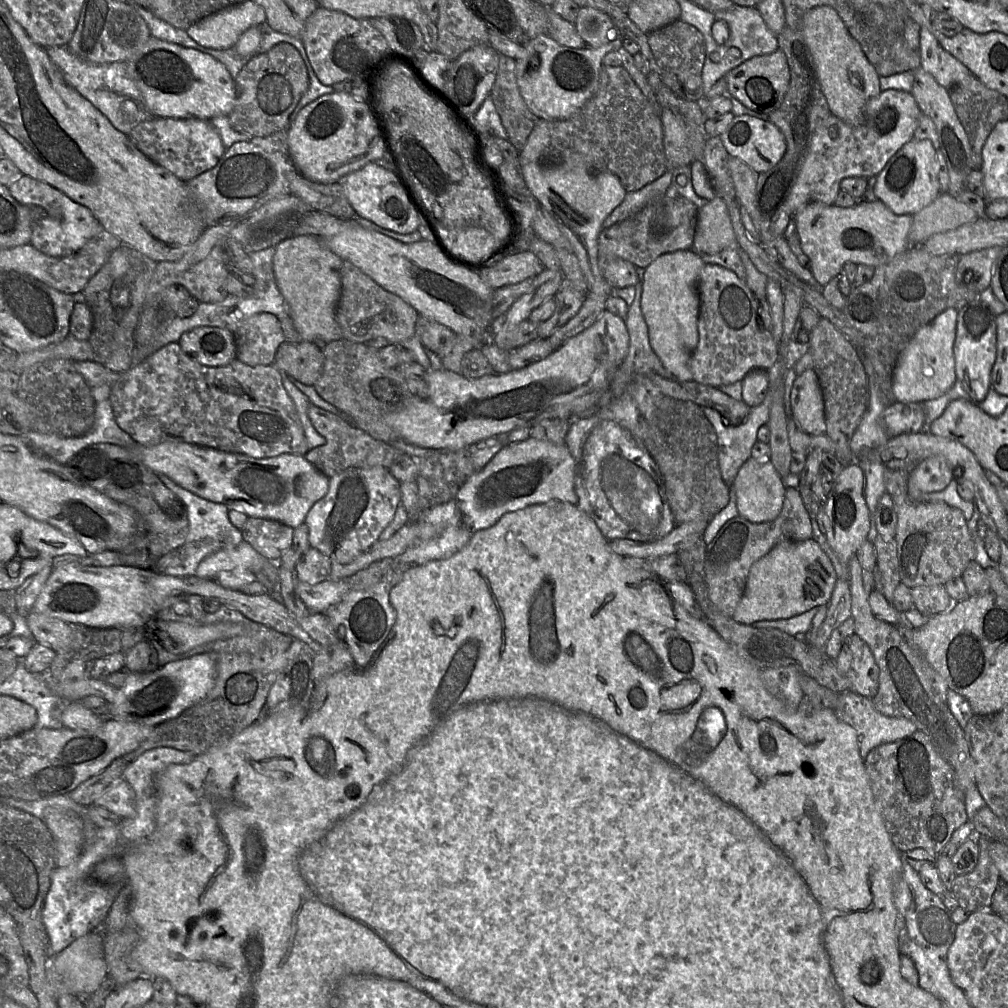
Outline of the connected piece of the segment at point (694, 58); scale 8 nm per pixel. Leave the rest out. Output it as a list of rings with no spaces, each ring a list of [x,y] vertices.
[[[678,19],[648,34],[648,44],[656,61],[661,81],[680,98],[698,101],[704,97],[702,70],[705,39],[694,26]]]

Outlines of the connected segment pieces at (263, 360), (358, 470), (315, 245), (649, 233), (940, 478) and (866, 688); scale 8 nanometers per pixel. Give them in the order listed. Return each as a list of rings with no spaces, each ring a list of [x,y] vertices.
[[[267,312],[252,315],[233,333],[236,359],[249,366],[273,364],[278,347],[285,342],[279,319]]]
[[[351,467],[329,478],[327,493],[311,507],[304,524],[309,531],[310,547],[329,557],[332,563],[348,564],[379,540],[383,529],[392,520],[400,503],[400,482],[392,476],[389,468]]]
[[[313,235],[291,236],[276,246],[273,268],[287,312],[302,341],[324,341],[326,344],[343,338],[335,317],[340,298],[343,260],[332,252],[324,240]]]
[[[669,167],[654,182],[638,191],[627,192],[623,202],[606,218],[598,237],[599,267],[611,259],[621,258],[645,269],[664,254],[691,249],[699,209],[680,195],[666,196],[675,170]]]
[[[931,456],[921,461],[908,474],[907,491],[911,498],[939,492],[952,479],[952,471],[942,457]]]
[[[853,633],[835,658],[838,671],[850,682],[850,691],[872,699],[879,687],[879,667],[869,646]]]

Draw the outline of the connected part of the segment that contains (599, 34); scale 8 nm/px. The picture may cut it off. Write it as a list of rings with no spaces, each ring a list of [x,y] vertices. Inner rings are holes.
[[[580,7],[574,26],[586,47],[598,48],[622,38],[611,17],[595,8]]]

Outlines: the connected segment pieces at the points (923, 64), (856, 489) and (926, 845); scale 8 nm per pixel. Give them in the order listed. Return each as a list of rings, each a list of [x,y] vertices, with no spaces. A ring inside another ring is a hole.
[[[920,26],[920,67],[946,89],[973,76],[969,69],[941,47],[932,32]]]
[[[857,462],[844,466],[841,474],[833,480],[833,487],[825,506],[826,539],[840,563],[848,571],[848,563],[859,546],[867,540],[870,529],[870,512],[864,496],[865,476]]]
[[[917,729],[911,736],[873,748],[865,758],[871,788],[890,837],[901,852],[916,848],[940,853],[954,831],[969,822],[965,807],[965,792],[954,784],[951,767],[940,756],[930,737]]]

